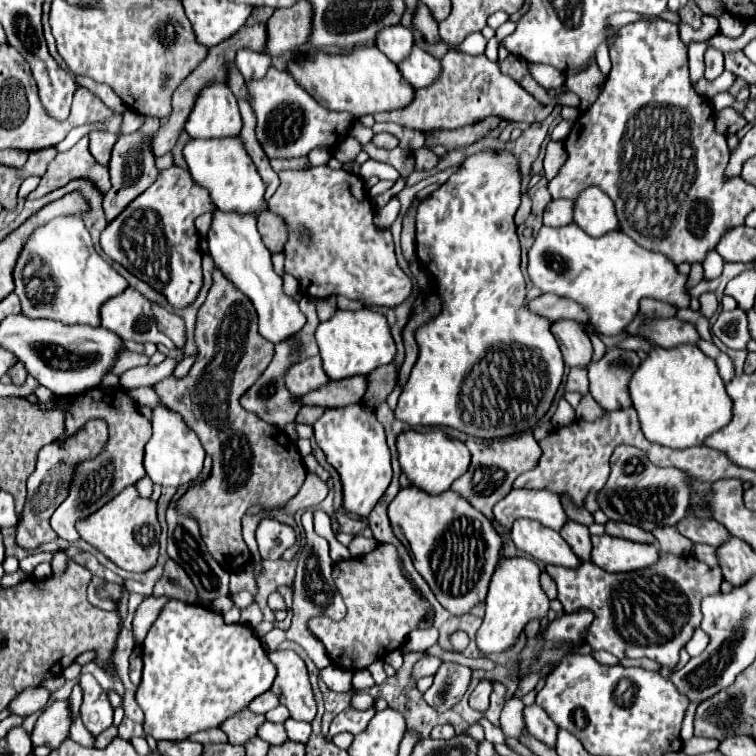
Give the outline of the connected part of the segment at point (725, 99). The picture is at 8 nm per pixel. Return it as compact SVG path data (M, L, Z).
M720 92L718 96L714 96L714 98L712 98L710 106L712 106L712 110L714 110L714 112L718 112L718 110L722 110L722 108L734 108L734 110L742 112L742 110L746 108L747 102L748 100L738 102L730 92Z

